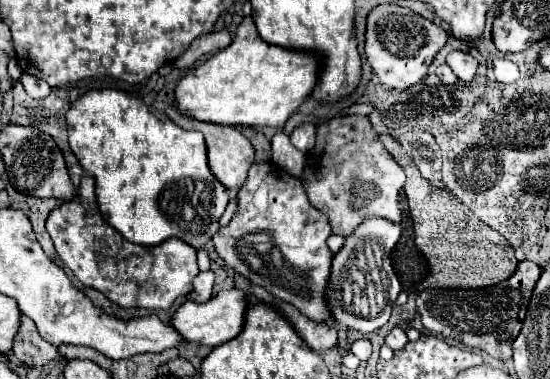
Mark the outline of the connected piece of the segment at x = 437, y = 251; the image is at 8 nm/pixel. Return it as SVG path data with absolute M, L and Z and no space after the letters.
M381 134L379 140L385 144L387 152L395 158L395 162L407 174L407 182L403 190L405 190L409 212L413 218L415 246L423 252L431 268L431 274L421 282L419 290L425 290L425 288L451 288L451 290L473 288L475 290L475 288L493 286L507 280L517 268L517 260L513 256L511 244L497 230L491 230L479 218L475 218L473 212L463 202L459 202L453 194L449 194L447 190L435 188L425 178L421 178L411 158L405 154L399 142L395 142L389 134Z

